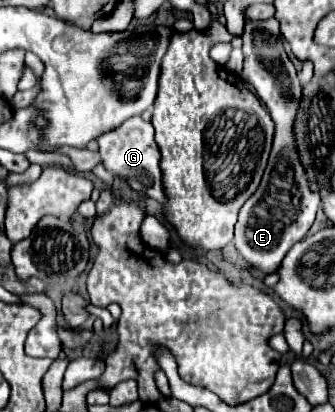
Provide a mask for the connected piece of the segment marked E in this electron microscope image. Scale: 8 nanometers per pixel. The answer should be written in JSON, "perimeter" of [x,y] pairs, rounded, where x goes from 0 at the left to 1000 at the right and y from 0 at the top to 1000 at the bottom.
{"perimeter":[[[821,46],[737,51],[725,80],[725,133],[731,148],[725,148],[719,192],[737,197],[761,216],[773,240],[797,255],[797,269],[821,294],[821,337],[773,459],[737,483],[737,493],[713,512],[696,590],[713,619],[743,643],[803,667],[833,653],[857,609],[887,585],[899,585],[928,556],[940,536],[940,517],[952,507],[952,468],[928,459],[922,434],[910,425],[910,405],[899,400],[887,367],[887,337],[875,313],[881,313],[881,284],[904,211],[887,192],[881,158],[851,129],[833,80],[833,56]]]}

